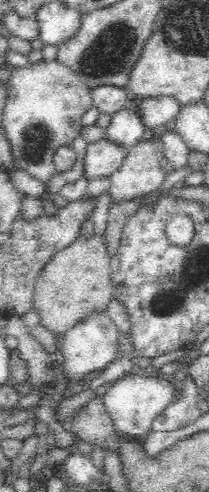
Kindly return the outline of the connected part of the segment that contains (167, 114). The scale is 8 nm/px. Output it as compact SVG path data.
M158 96L143 99L137 104L137 112L143 117L145 128L157 128L177 116L183 103L173 96Z

